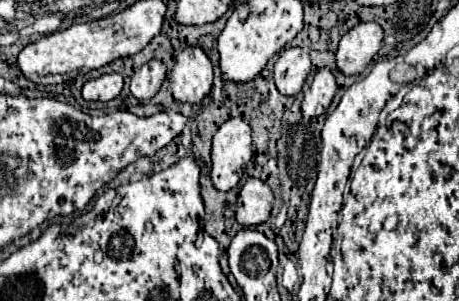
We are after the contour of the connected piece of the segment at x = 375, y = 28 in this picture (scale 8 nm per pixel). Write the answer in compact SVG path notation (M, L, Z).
M359 23L357 27L353 27L347 35L341 37L339 41L339 49L335 51L335 63L337 69L343 75L359 75L363 73L363 69L373 61L373 57L377 55L379 47L383 41L383 29L377 23Z

